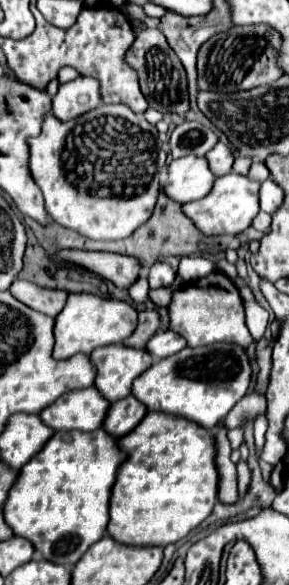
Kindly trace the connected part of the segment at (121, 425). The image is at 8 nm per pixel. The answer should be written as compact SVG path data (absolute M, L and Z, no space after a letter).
M131 395L111 405L103 429L109 431L113 437L123 437L129 431L133 431L145 415L147 415L147 407Z

